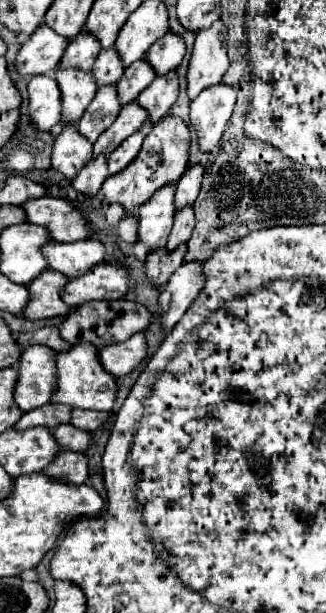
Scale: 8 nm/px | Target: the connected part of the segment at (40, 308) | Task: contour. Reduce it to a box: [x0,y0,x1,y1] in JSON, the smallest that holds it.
[21,271,77,319]

